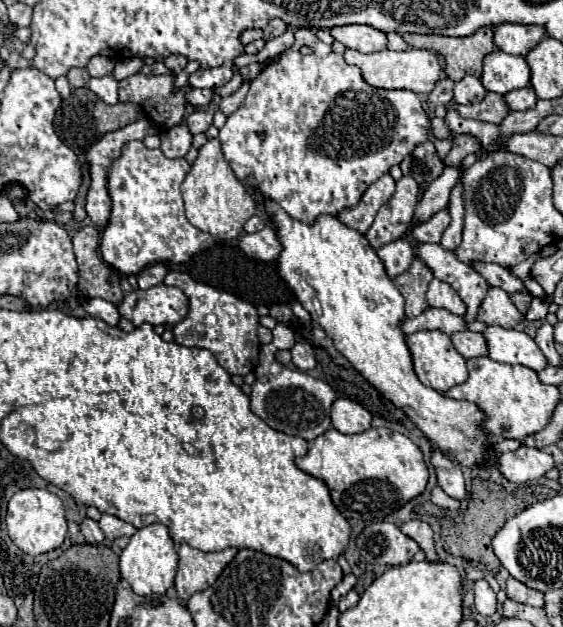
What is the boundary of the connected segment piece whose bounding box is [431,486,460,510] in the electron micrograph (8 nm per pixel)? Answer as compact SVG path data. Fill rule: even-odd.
M436 486L431 492L431 502L436 506L449 509L458 510L460 502L448 496L439 486Z

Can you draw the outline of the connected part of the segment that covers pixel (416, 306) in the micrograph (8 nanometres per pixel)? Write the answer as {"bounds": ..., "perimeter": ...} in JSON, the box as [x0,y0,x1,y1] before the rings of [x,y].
{"bounds":[394,257,434,319],"perimeter":[[[416,257],[412,261],[412,265],[406,273],[402,273],[394,279],[394,285],[400,289],[400,293],[406,299],[406,317],[408,319],[418,317],[422,311],[428,309],[426,289],[432,279],[434,279],[432,269],[420,257]]]}

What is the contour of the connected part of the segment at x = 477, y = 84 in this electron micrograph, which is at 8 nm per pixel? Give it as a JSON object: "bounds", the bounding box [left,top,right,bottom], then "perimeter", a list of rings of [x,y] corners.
{"bounds":[454,77,486,103],"perimeter":[[[464,77],[462,81],[454,83],[454,101],[456,103],[478,103],[486,95],[486,89],[478,77]]]}

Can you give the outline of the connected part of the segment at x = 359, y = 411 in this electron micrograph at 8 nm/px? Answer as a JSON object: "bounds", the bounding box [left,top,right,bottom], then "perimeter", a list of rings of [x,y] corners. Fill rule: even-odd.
{"bounds":[332,399,372,433],"perimeter":[[[336,399],[332,405],[332,425],[340,433],[362,433],[370,429],[372,415],[350,399]]]}

